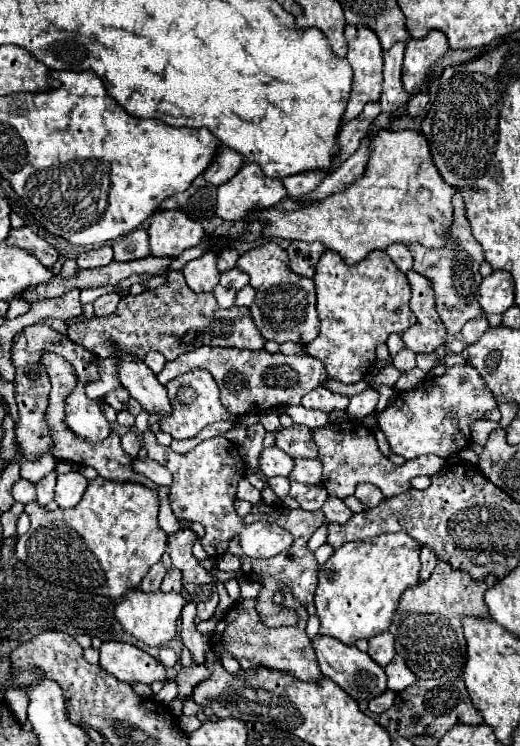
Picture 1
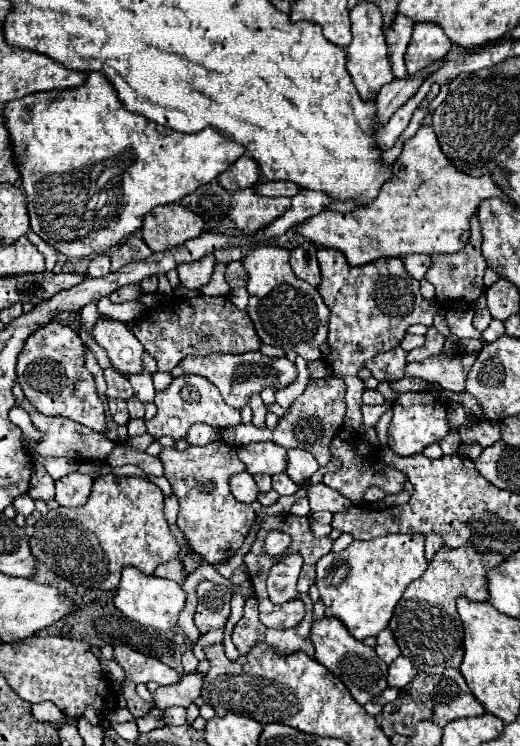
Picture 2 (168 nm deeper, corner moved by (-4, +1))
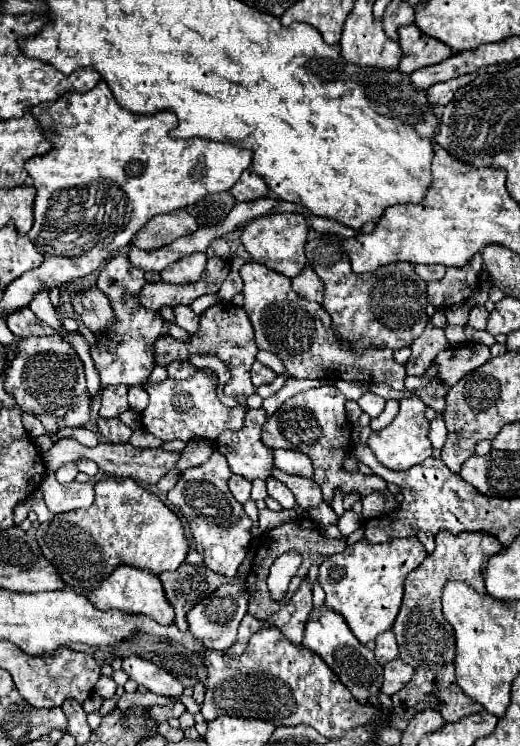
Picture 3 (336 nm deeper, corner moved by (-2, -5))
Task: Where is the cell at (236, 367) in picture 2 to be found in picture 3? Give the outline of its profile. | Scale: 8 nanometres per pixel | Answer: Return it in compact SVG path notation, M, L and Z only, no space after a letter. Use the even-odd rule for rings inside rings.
M253 362L253 366L251 366L251 382L255 384L255 386L261 386L261 384L271 384L273 380L277 378L277 374L273 372L273 370L269 370L267 366L263 366L261 362Z

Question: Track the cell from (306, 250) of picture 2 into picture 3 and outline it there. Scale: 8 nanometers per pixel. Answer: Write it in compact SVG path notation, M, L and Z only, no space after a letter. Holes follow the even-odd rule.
M307 264L301 274L297 274L293 280L293 290L313 302L321 302L323 300L323 282L319 280L319 276L313 272L313 268Z

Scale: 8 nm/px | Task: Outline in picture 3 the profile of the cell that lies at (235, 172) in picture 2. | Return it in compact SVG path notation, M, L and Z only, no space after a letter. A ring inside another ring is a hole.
M247 168L229 192L233 194L233 198L237 202L245 202L245 200L255 200L255 198L267 196L269 188L263 178L259 178L251 168Z

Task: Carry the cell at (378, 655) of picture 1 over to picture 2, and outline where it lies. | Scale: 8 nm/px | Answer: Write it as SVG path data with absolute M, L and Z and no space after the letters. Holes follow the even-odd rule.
M389 628L381 630L381 634L377 636L375 652L377 652L377 656L379 656L385 664L389 664L391 660L395 660L395 658L399 656L399 646L397 646L397 642L395 642L395 638L393 638L393 634L391 634Z

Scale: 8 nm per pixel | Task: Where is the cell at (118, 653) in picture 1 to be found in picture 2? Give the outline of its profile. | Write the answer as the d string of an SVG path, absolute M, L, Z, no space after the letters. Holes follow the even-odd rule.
M115 646L115 662L123 666L127 678L135 684L157 682L159 686L169 686L181 680L181 676L173 668L151 656L135 652L129 646Z

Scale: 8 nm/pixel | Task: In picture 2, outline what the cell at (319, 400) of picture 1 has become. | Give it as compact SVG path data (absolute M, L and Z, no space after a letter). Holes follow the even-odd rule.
M329 376L329 378L321 378L321 380L309 380L305 392L299 398L295 398L295 402L279 418L279 422L273 430L253 428L253 424L239 424L239 426L223 430L221 440L231 444L231 446L271 440L271 442L283 446L285 450L289 450L289 448L307 450L315 456L319 466L325 466L327 462L331 462L329 444L337 436L337 432L341 430L343 416L345 416L345 382L341 378Z

